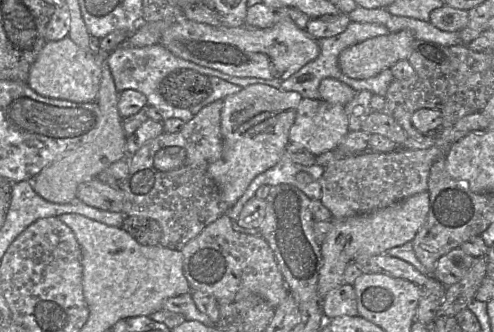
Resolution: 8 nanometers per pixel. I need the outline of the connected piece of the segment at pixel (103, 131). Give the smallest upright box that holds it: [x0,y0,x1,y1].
[31,58,127,204]

